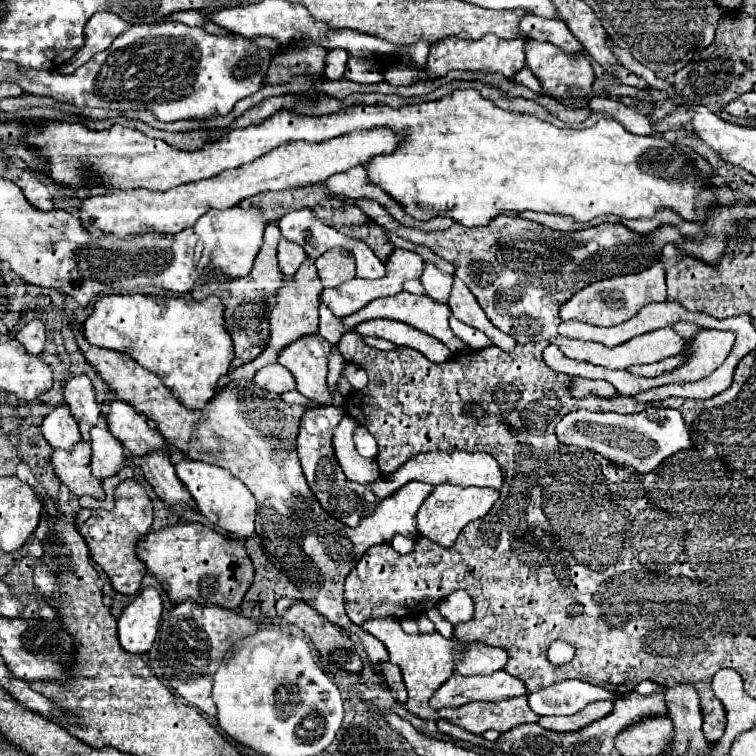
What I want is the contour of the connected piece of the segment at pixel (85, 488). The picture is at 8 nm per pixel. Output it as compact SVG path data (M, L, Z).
M79 442L73 452L53 450L51 464L57 478L75 494L75 496L91 496L97 500L105 498L101 482L91 474L91 444Z

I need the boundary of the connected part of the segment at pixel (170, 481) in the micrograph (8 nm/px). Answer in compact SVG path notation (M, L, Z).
M153 452L147 456L135 456L131 462L139 468L143 468L145 480L153 486L155 494L169 506L175 506L177 502L183 502L187 508L197 510L195 500L183 486L183 482L177 478L175 468L171 464L171 458L165 452Z

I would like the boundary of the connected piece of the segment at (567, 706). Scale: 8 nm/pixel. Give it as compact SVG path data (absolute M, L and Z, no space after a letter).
M563 680L529 694L529 706L539 716L569 716L595 700L615 702L617 696L607 688L585 684L581 680Z

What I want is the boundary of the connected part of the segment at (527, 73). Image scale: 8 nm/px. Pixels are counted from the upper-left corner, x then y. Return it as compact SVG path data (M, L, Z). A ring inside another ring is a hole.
M523 68L521 72L517 72L515 74L515 78L513 78L513 82L517 82L517 84L523 84L523 86L527 86L529 90L533 90L533 92L541 92L541 84L539 84L539 80L533 76L533 72L531 70L527 70L527 68Z

